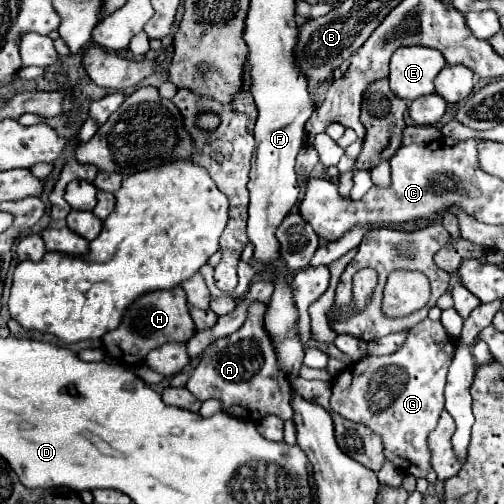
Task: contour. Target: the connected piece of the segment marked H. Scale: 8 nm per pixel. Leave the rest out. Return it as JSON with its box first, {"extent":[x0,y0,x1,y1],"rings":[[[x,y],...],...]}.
{"extent":[104,287,196,365],"rings":[[[174,287],[170,291],[152,291],[134,301],[120,327],[116,331],[110,331],[104,335],[104,347],[112,359],[122,361],[124,365],[138,365],[144,361],[148,351],[164,345],[164,343],[188,343],[192,335],[196,333],[194,321],[188,311],[186,293],[182,287]]]}

